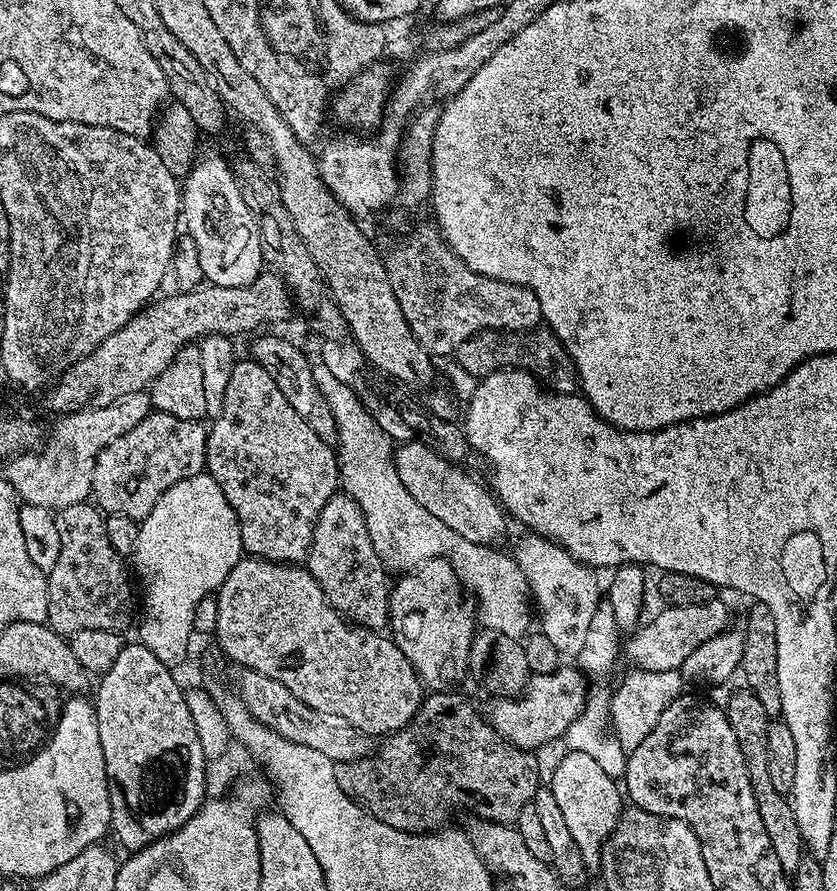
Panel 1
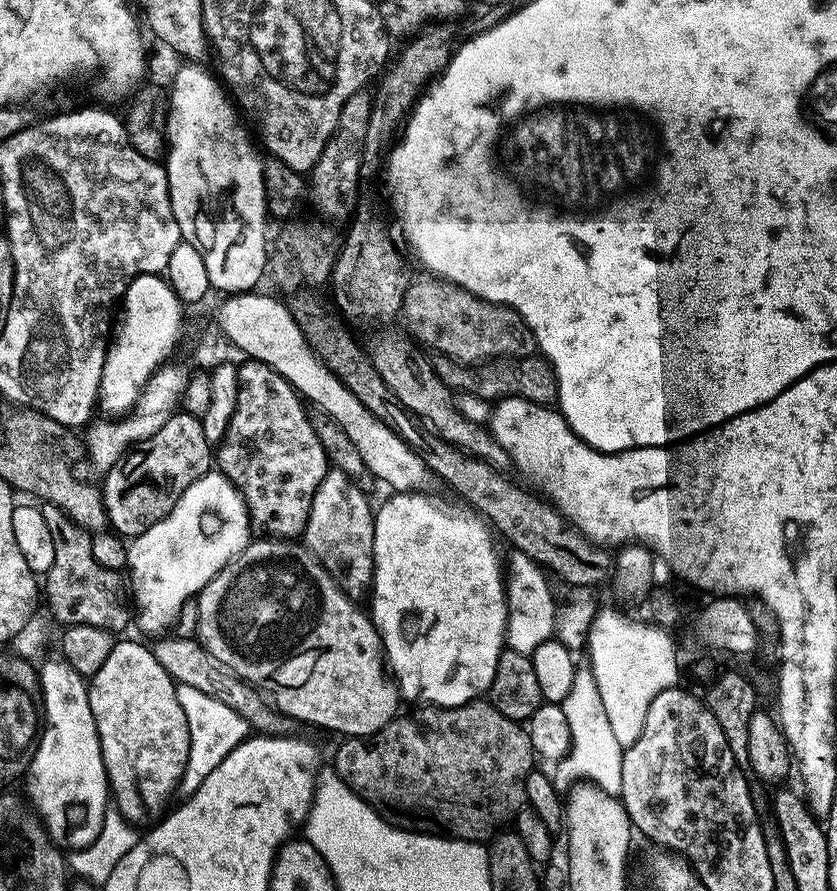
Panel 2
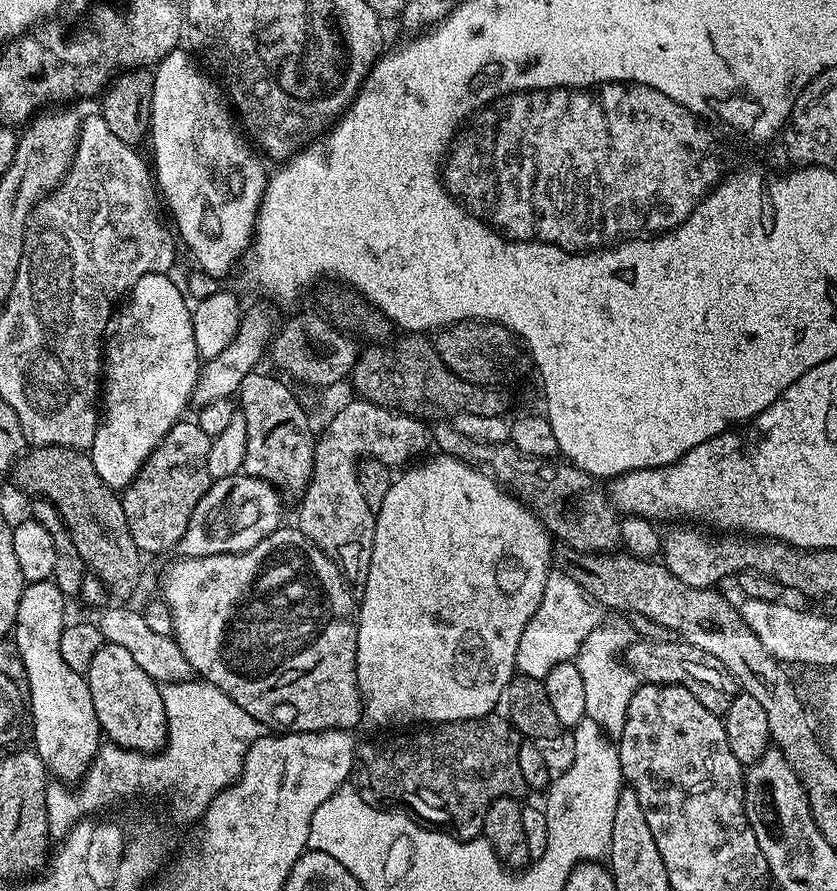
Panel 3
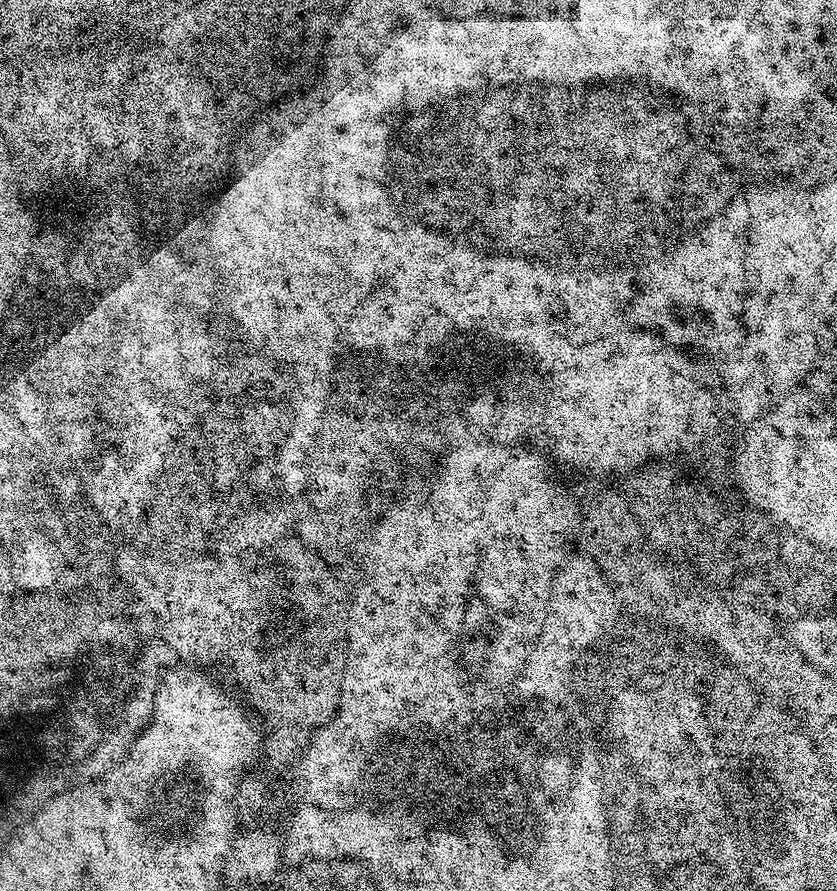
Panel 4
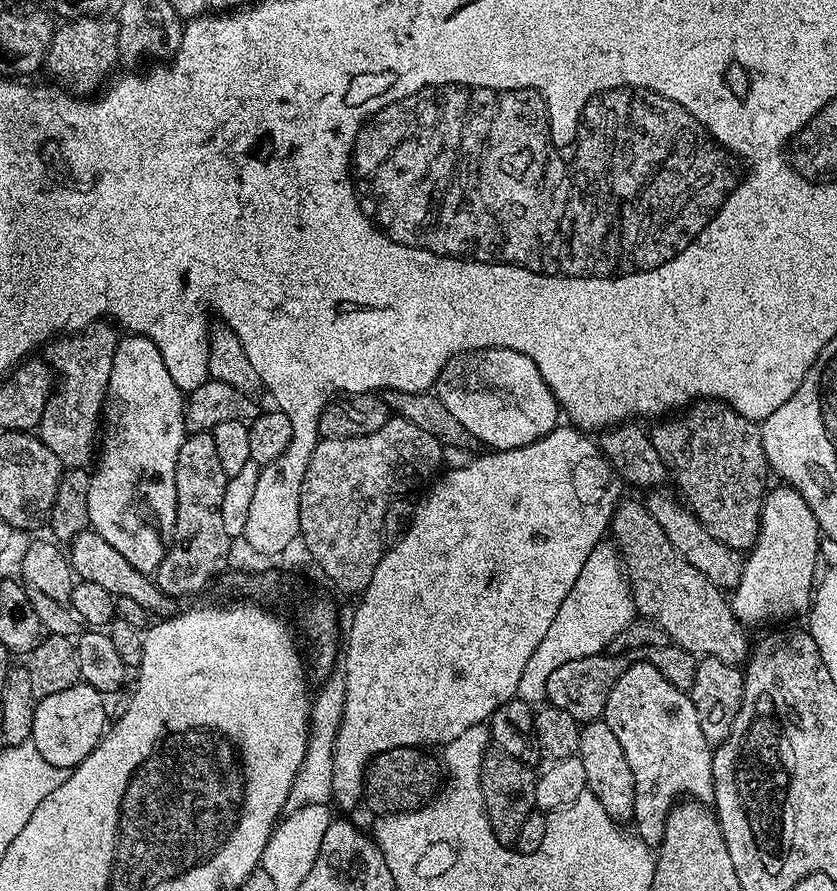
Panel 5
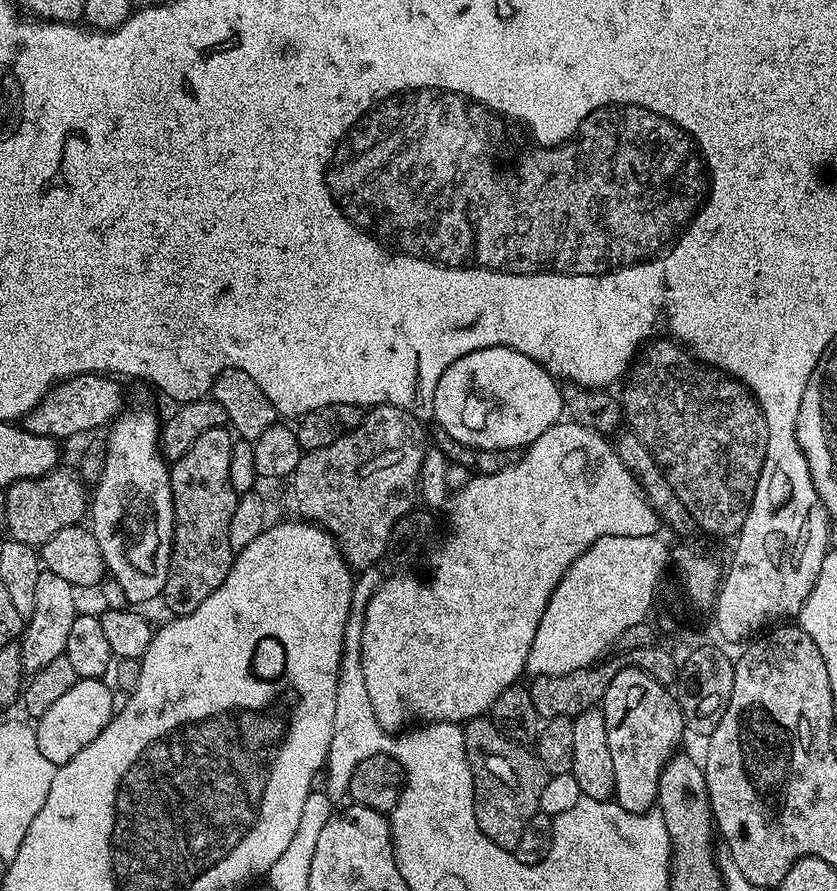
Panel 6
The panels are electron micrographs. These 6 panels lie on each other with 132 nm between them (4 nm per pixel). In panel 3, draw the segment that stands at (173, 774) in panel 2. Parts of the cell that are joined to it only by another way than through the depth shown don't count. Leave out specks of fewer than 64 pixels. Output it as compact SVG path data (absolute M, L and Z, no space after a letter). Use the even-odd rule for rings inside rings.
M105 642L98 654L94 654L86 679L100 731L113 740L111 743L117 749L145 754L156 754L163 749L168 743L168 723L166 708L162 706L161 685L134 662L124 647Z

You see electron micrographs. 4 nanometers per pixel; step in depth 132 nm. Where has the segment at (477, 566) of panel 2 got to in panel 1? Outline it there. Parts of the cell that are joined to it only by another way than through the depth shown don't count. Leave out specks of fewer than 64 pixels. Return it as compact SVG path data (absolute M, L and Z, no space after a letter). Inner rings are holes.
M427 560L419 568L409 571L400 581L393 583L388 597L390 613L390 635L396 641L402 654L406 654L421 681L432 690L448 690L468 672L468 659L472 639L478 631L478 616L473 605L464 601L465 589L452 565L447 560Z

